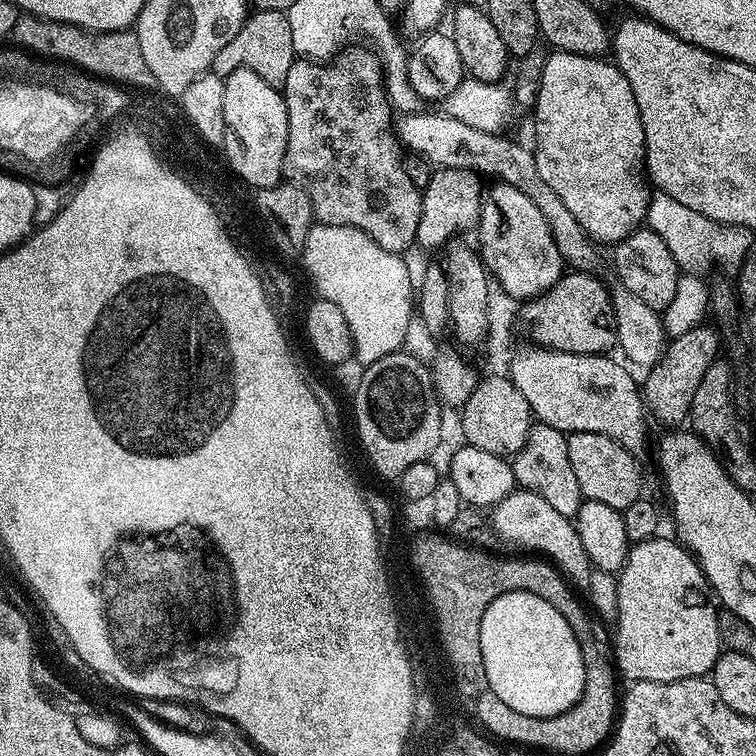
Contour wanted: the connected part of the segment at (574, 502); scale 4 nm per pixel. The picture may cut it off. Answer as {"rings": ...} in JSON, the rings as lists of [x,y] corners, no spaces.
{"rings":[[[533,423],[522,450],[518,450],[515,456],[511,457],[510,463],[519,487],[538,494],[538,498],[543,498],[553,510],[558,510],[558,514],[569,518],[575,517],[582,497],[578,477],[570,466],[568,436],[565,433],[554,430],[554,426]]]}

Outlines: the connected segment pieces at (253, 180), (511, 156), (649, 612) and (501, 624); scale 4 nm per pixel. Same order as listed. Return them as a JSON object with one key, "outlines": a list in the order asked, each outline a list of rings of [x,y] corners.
{"outlines":[[[[239,68],[224,77],[224,86],[222,114],[226,118],[228,137],[222,145],[222,151],[228,155],[227,167],[237,181],[243,182],[248,188],[252,187],[252,190],[274,187],[281,183],[284,176],[288,137],[288,115],[283,91],[258,78],[258,74],[249,68]]],[[[419,110],[401,115],[395,121],[394,131],[397,141],[407,151],[409,148],[410,151],[425,156],[432,166],[473,168],[488,178],[494,177],[495,172],[500,172],[503,183],[522,190],[522,194],[526,194],[526,198],[530,198],[530,202],[534,202],[534,206],[542,210],[542,218],[546,218],[550,226],[552,241],[558,246],[565,265],[569,269],[591,274],[597,271],[597,249],[590,243],[582,226],[578,226],[578,218],[574,218],[574,214],[566,210],[562,198],[558,198],[558,194],[554,194],[554,190],[550,190],[550,186],[542,182],[542,174],[538,174],[536,157],[531,147],[523,148],[518,141],[507,140],[504,134],[475,129],[441,111]]],[[[657,538],[632,544],[618,573],[614,664],[628,682],[707,677],[722,651],[716,621],[718,608],[710,599],[708,579],[696,557],[683,544],[672,540]]],[[[503,592],[486,606],[482,614],[482,661],[488,661],[487,687],[498,694],[510,710],[518,710],[518,714],[530,714],[534,718],[557,716],[570,710],[584,692],[586,669],[570,622],[566,622],[546,598],[538,598],[533,592]]]]}

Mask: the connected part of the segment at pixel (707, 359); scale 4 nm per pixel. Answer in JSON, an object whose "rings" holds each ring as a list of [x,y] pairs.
{"rings":[[[710,322],[699,324],[694,330],[686,330],[686,334],[677,336],[667,341],[664,353],[660,355],[660,361],[653,368],[647,369],[645,380],[642,380],[642,395],[647,415],[653,421],[657,420],[664,426],[680,426],[689,419],[688,411],[694,402],[694,390],[702,383],[702,378],[711,364],[717,363],[722,352],[721,336],[717,327]]]}

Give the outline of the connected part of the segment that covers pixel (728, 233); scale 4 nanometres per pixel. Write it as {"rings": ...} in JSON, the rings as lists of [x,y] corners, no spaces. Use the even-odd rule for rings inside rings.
{"rings":[[[653,191],[648,202],[646,226],[658,238],[670,246],[670,254],[674,254],[674,262],[684,274],[705,274],[712,267],[725,268],[730,274],[742,266],[747,251],[754,241],[749,229],[739,228],[736,224],[720,224],[716,220],[706,218],[706,214],[698,214],[698,210],[690,210],[690,206],[682,206],[682,202],[670,198],[670,194]]]}

